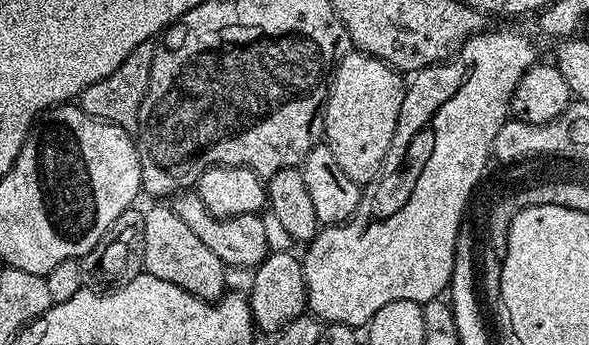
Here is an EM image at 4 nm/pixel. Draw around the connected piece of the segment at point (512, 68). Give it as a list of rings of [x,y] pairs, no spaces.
[[[505,28],[502,32],[489,32],[482,30],[476,36],[470,38],[463,47],[457,51],[455,56],[450,56],[448,60],[432,64],[430,68],[422,68],[408,81],[403,106],[399,110],[397,119],[397,129],[391,138],[391,146],[385,155],[385,165],[378,172],[376,180],[364,185],[361,193],[361,201],[357,207],[357,213],[351,220],[346,220],[343,224],[325,226],[318,231],[314,240],[308,241],[306,252],[303,252],[303,274],[305,275],[305,285],[307,286],[307,308],[312,315],[322,322],[331,324],[350,324],[353,328],[360,329],[368,325],[370,318],[375,314],[375,310],[387,306],[387,302],[399,302],[400,300],[414,300],[416,304],[423,305],[428,300],[438,299],[450,287],[452,278],[453,263],[456,256],[456,238],[459,234],[461,220],[465,216],[465,211],[469,208],[475,193],[478,191],[477,183],[481,180],[481,175],[485,172],[489,160],[493,156],[493,143],[495,134],[505,125],[501,116],[507,120],[511,116],[511,101],[513,91],[523,78],[523,74],[534,64],[538,63],[539,56],[533,49],[533,44],[521,32],[512,32]]]

